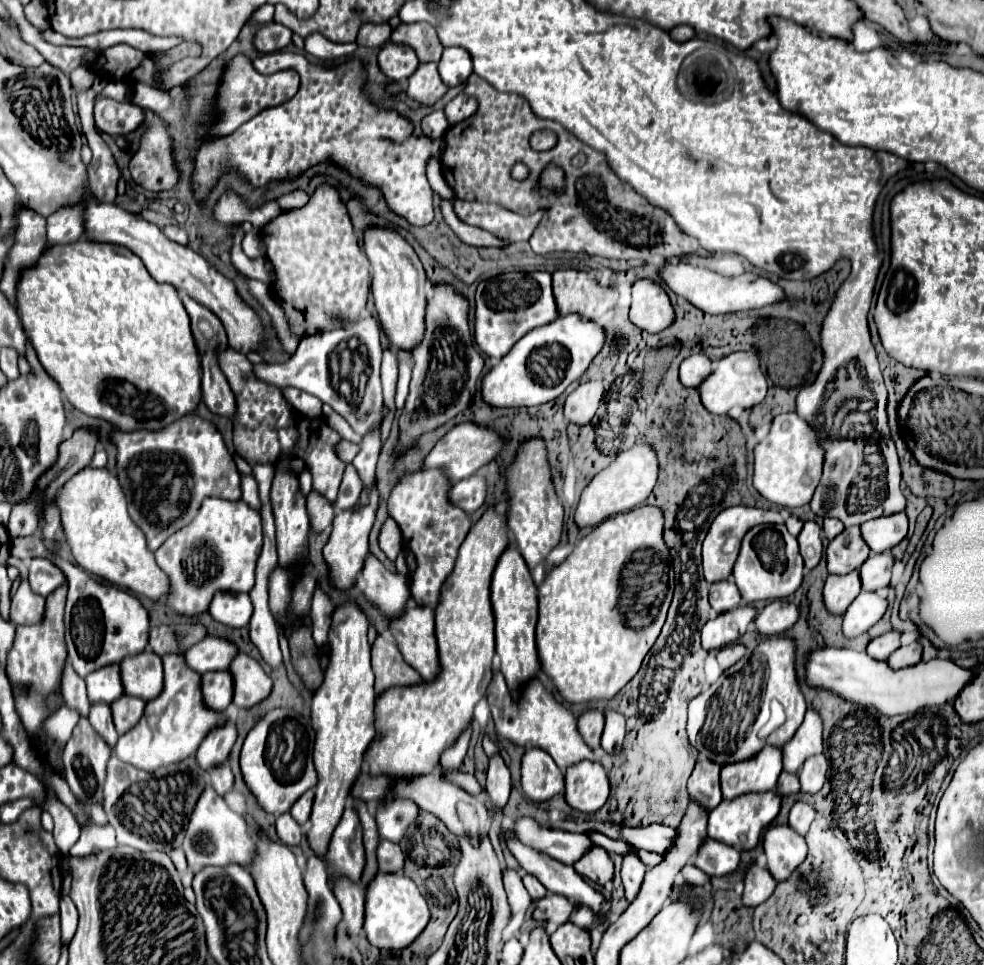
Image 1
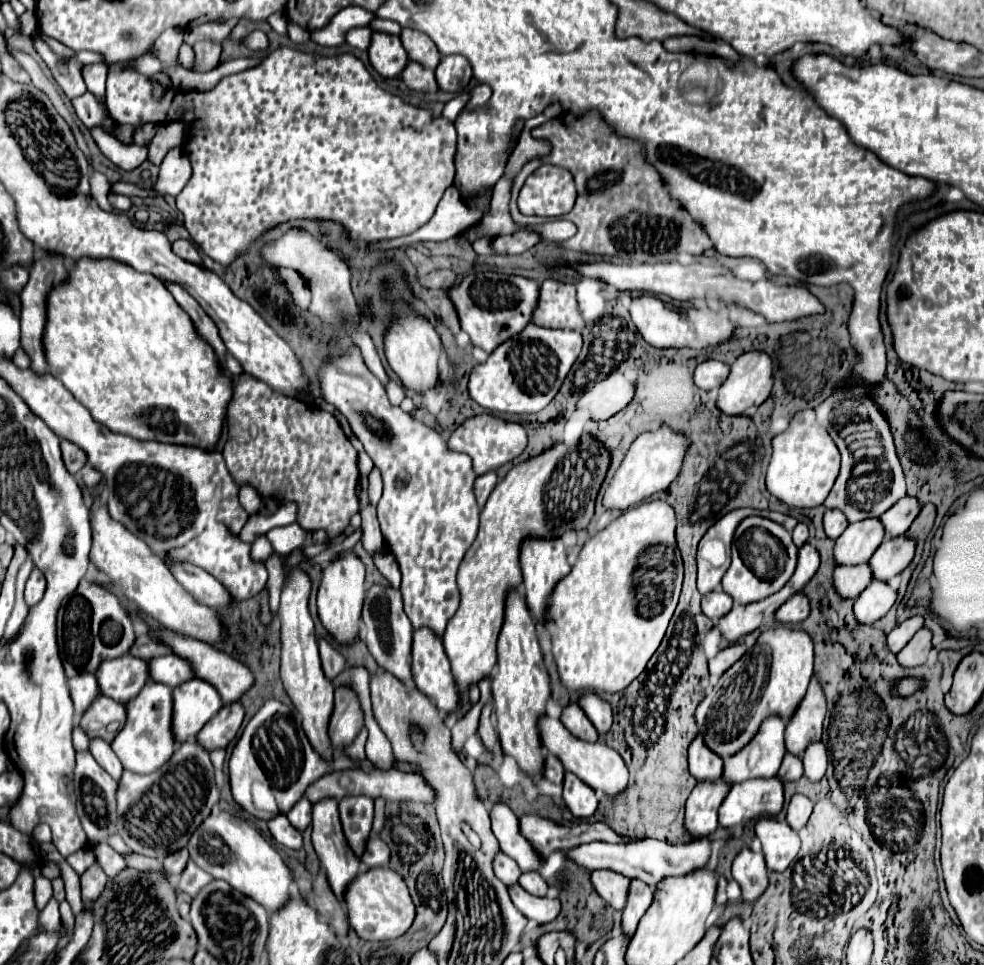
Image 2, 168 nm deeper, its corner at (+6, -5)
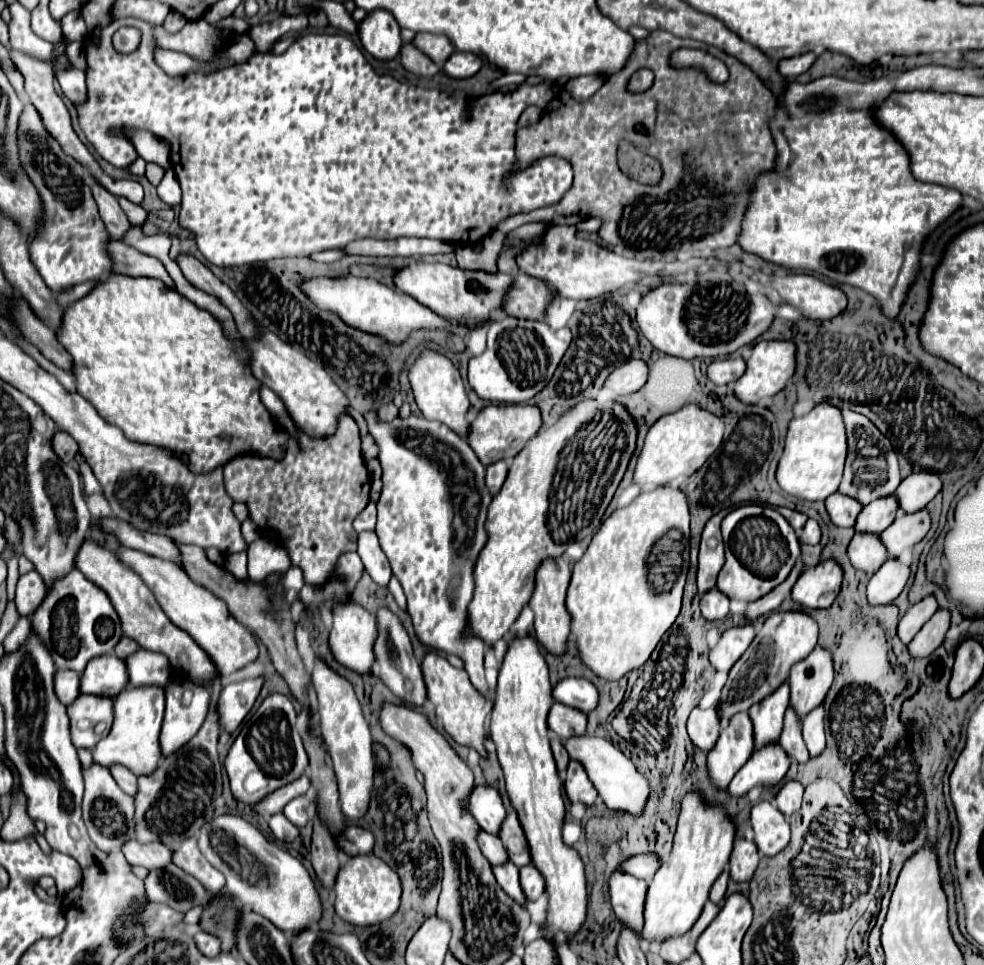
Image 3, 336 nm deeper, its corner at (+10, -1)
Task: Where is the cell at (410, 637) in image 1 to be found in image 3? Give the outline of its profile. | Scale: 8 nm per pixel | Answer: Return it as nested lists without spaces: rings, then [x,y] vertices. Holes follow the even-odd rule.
[[[435,651],[427,653],[421,669],[423,669],[425,683],[427,683],[429,701],[435,703],[435,713],[437,713],[439,725],[455,739],[455,743],[469,747],[469,749],[475,749],[481,757],[487,757],[485,741],[489,739],[489,733],[485,729],[485,721],[491,713],[491,703],[487,703],[485,697],[471,685],[469,677],[463,669],[451,667],[447,663],[447,659],[437,655]]]

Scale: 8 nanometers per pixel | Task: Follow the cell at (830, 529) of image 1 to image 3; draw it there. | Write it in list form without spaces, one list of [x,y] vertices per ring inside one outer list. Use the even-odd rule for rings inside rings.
[[[833,493],[831,497],[827,497],[825,505],[831,521],[839,527],[853,527],[857,521],[857,515],[863,509],[863,505],[855,497],[849,497],[843,493]]]

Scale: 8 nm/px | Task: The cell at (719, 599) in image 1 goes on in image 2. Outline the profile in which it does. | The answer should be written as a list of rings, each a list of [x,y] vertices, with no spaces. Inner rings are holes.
[[[715,589],[715,591],[711,591],[711,593],[707,593],[705,597],[703,597],[703,601],[701,601],[701,607],[703,607],[703,613],[709,619],[721,619],[725,613],[729,613],[731,611],[731,597],[725,593],[725,591],[721,591],[721,589]]]

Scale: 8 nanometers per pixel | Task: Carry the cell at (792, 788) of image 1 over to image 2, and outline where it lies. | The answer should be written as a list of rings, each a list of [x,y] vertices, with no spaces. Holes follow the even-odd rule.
[[[785,755],[783,763],[781,763],[781,769],[779,769],[779,779],[783,783],[791,783],[791,781],[797,781],[801,779],[803,775],[803,765],[801,765],[801,759],[793,757],[793,755]]]

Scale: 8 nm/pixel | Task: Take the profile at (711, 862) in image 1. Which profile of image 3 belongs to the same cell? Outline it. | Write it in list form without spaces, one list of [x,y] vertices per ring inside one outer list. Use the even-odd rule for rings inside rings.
[[[641,855],[641,857],[631,857],[623,863],[623,871],[625,873],[631,873],[635,877],[641,877],[641,879],[651,879],[655,875],[655,871],[659,869],[661,861],[653,855]]]

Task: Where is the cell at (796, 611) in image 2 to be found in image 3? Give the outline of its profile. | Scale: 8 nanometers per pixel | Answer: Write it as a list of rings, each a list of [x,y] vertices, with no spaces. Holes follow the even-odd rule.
[[[825,559],[797,579],[793,599],[807,607],[831,607],[843,583],[843,567],[835,559]]]

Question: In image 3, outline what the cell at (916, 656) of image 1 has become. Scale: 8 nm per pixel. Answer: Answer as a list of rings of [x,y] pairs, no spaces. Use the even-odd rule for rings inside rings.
[[[939,609],[915,635],[915,639],[909,643],[909,653],[913,657],[927,657],[931,655],[945,639],[951,625],[951,611]]]

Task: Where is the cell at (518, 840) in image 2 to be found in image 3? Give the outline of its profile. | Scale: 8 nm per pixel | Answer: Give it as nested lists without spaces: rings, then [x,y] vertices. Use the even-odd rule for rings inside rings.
[[[475,785],[465,803],[465,809],[483,831],[497,835],[497,829],[501,827],[501,821],[505,817],[505,807],[495,787]]]

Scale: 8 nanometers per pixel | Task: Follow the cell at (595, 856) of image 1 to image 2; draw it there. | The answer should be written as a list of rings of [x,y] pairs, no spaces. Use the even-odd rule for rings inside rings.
[[[597,869],[589,875],[593,889],[599,893],[601,899],[611,903],[615,909],[625,907],[625,889],[629,887],[629,879],[613,873],[609,869]]]

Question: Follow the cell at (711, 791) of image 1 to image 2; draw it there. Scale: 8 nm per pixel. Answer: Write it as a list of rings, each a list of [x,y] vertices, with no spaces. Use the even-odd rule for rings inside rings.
[[[701,735],[691,743],[689,747],[689,773],[695,777],[697,783],[705,781],[717,781],[721,777],[723,759],[715,757],[709,749],[705,749],[705,743],[701,741]]]

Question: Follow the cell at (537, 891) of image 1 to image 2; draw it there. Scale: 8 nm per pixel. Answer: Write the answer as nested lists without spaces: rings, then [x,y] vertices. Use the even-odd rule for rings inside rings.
[[[523,873],[519,877],[519,885],[531,895],[537,895],[537,897],[547,895],[547,883],[543,881],[543,877],[539,873]]]

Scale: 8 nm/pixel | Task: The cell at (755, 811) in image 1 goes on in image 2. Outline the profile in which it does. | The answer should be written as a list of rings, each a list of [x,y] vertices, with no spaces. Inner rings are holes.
[[[779,777],[769,781],[743,781],[741,785],[733,785],[719,807],[719,827],[735,829],[745,827],[755,817],[773,817],[783,807],[783,783]]]

